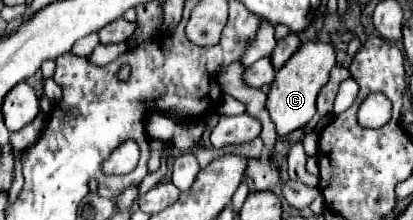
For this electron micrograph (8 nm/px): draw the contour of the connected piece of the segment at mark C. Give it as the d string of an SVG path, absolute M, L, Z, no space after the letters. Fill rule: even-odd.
M308 40L308 42L302 42L302 46L290 56L286 66L282 66L276 72L266 106L268 106L270 118L276 124L278 136L286 136L292 130L302 128L310 122L310 118L316 114L316 96L322 90L322 86L328 82L330 70L334 66L336 66L336 48L330 42Z

